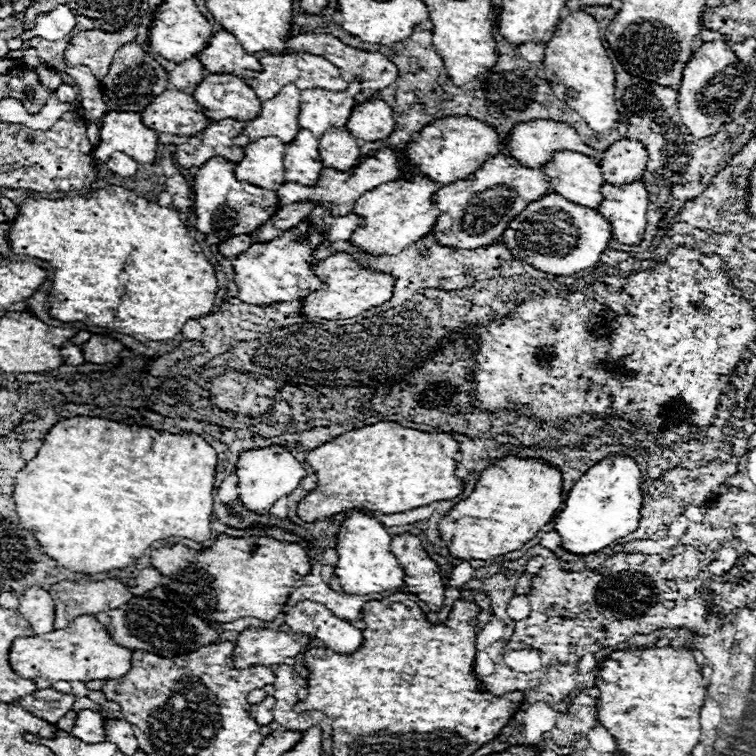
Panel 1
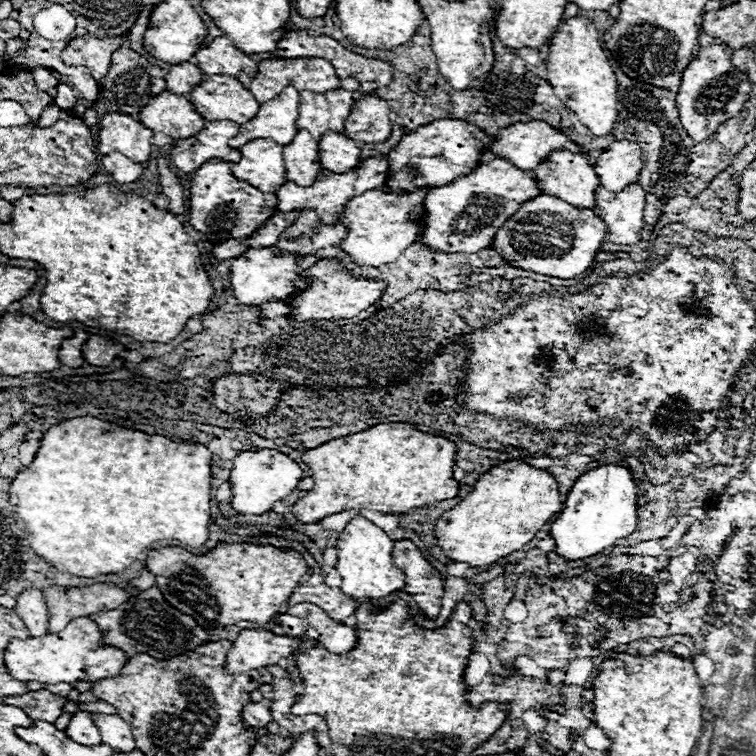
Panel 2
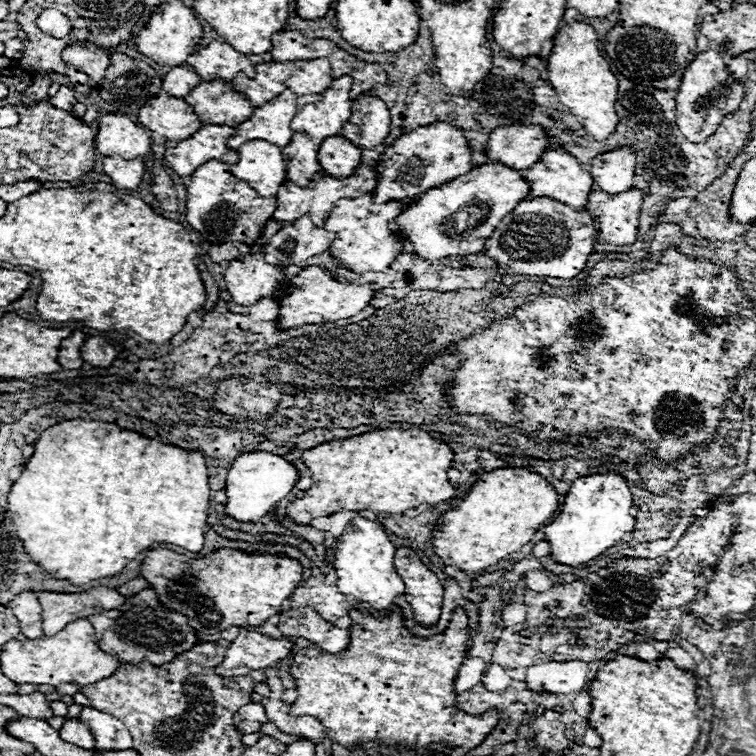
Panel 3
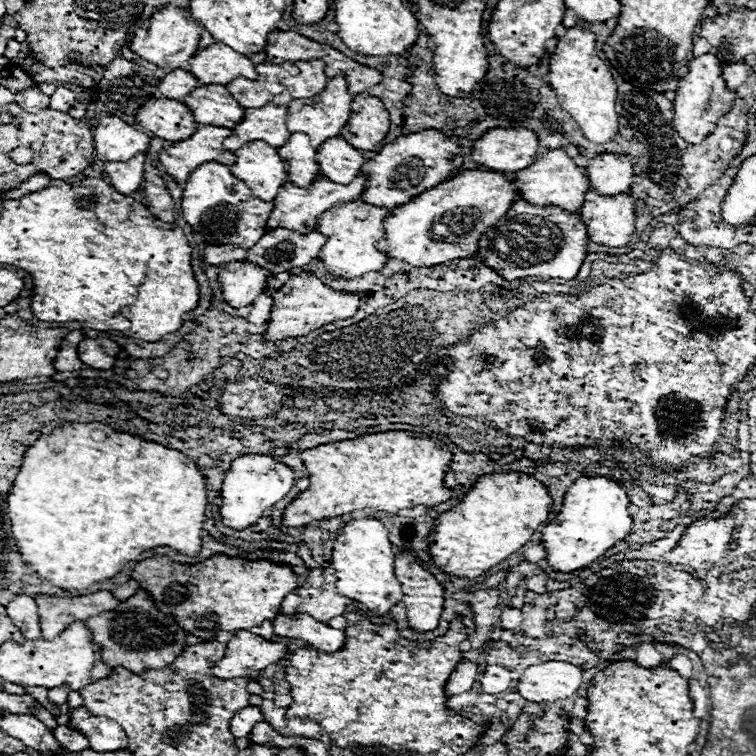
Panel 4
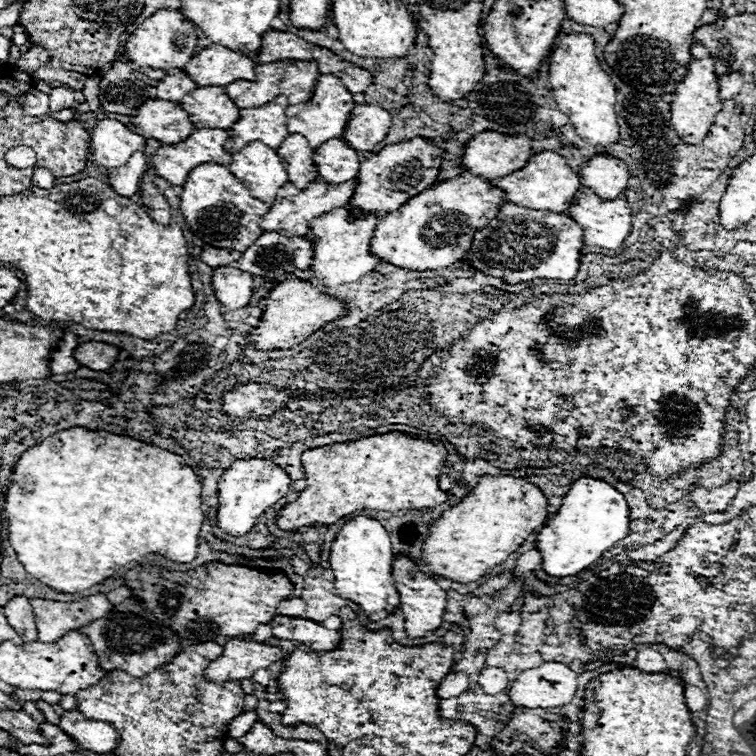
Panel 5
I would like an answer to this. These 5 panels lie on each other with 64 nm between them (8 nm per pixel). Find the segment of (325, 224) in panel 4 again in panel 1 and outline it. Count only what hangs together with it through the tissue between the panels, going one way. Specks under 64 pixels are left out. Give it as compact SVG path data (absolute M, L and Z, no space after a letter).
M414 174L410 180L394 180L392 184L380 184L380 188L374 188L372 192L366 192L356 202L354 214L364 216L366 226L358 228L350 242L354 242L362 252L368 252L372 256L378 254L398 254L408 244L424 238L436 224L440 210L436 208L432 196L438 192L442 184L436 184L434 180Z

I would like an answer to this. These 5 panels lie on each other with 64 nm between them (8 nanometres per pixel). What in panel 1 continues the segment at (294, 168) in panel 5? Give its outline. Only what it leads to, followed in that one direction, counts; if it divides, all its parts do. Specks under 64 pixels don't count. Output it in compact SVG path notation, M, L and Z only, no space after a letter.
M300 130L298 136L286 146L284 152L286 182L296 182L300 186L316 186L320 180L320 170L324 168L318 156L318 140L308 130Z

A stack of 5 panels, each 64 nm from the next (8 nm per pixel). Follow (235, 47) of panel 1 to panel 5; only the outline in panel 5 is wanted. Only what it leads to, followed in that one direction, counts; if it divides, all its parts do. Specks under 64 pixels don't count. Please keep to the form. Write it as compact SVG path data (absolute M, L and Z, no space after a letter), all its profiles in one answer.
M222 44L202 48L186 64L184 72L198 86L226 86L234 80L256 80L256 62Z

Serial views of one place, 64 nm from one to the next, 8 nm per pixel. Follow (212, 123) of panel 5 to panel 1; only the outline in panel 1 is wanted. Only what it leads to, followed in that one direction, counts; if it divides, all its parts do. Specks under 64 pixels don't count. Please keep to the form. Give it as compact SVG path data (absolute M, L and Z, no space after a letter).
M204 76L194 92L196 102L212 120L234 118L240 122L254 120L262 102L256 92L240 76Z

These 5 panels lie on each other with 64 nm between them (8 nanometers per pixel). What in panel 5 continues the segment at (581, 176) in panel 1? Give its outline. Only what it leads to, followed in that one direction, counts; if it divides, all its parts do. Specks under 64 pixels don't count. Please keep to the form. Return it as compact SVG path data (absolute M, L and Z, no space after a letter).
M544 150L540 154L534 154L524 168L518 172L504 176L498 180L498 186L506 192L506 200L518 206L534 208L534 210L550 210L550 212L568 212L574 196L580 192L580 176L568 166L568 160L560 156L558 152Z

